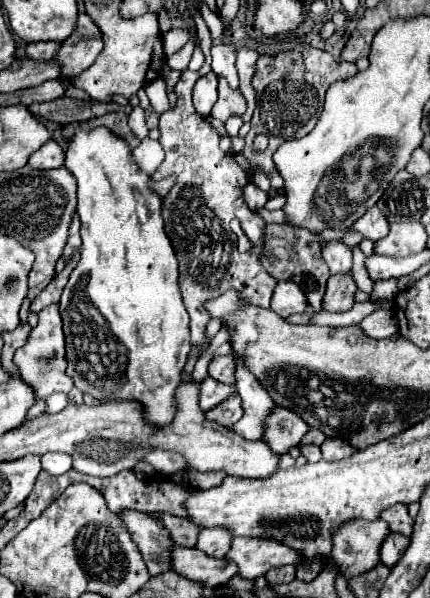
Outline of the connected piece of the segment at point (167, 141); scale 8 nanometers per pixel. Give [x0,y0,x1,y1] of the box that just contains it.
[153,70,277,356]

